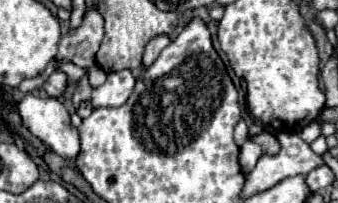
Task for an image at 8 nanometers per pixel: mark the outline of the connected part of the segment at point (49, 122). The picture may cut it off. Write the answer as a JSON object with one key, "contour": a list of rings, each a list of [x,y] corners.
{"contour":[[[23,95],[17,103],[23,125],[33,137],[41,139],[51,151],[65,159],[75,159],[79,153],[79,133],[69,121],[69,113],[59,99]]]}

